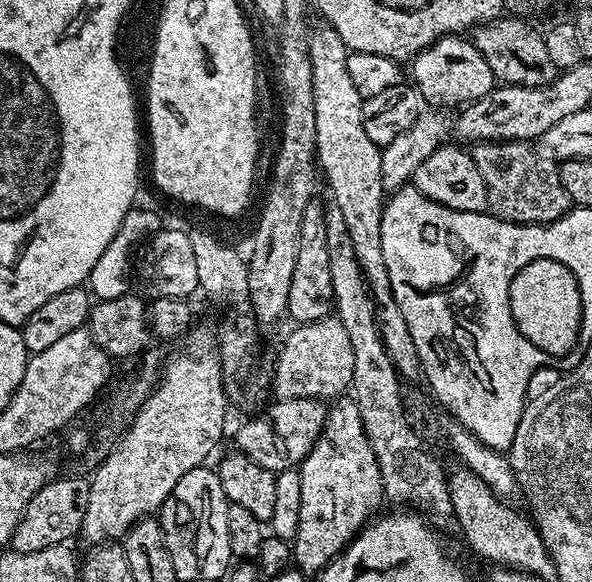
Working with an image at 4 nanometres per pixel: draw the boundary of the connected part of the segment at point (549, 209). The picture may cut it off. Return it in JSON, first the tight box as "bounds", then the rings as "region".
{"bounds":[471,141,573,225],"region":[[[481,141],[471,146],[474,163],[478,163],[478,171],[482,171],[482,183],[486,183],[487,212],[498,220],[512,221],[515,225],[549,225],[573,208],[570,195],[566,195],[566,187],[562,187],[559,164],[536,147],[527,141]]]}

